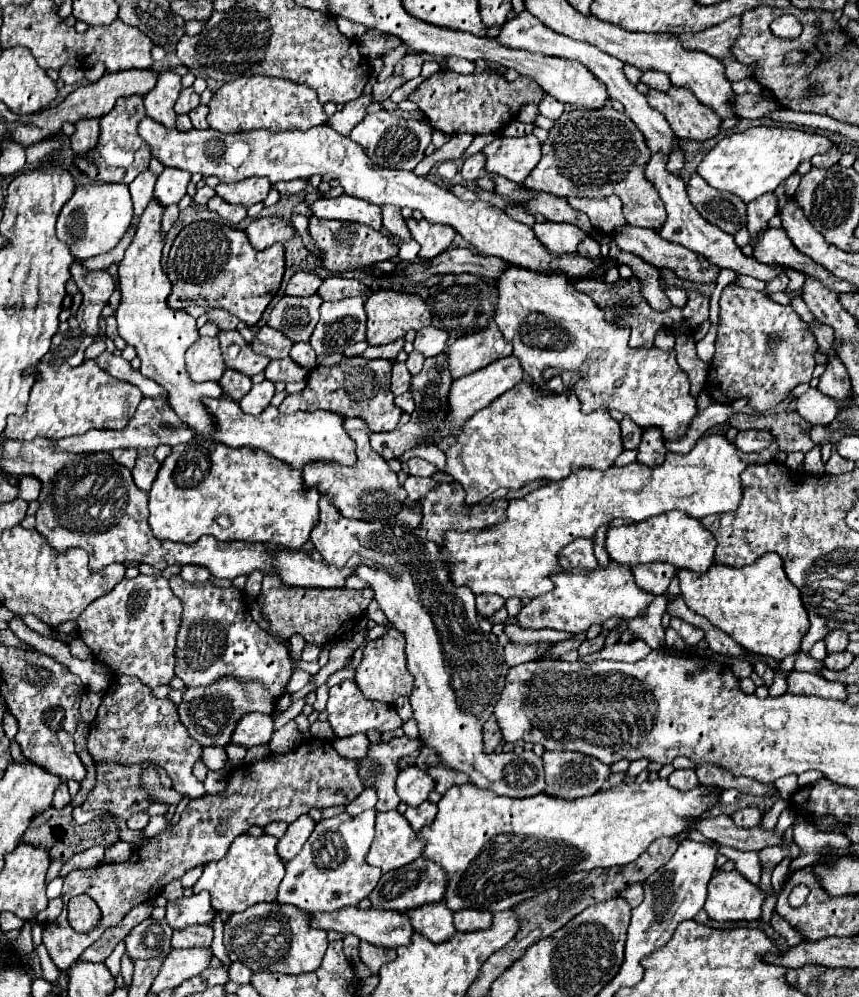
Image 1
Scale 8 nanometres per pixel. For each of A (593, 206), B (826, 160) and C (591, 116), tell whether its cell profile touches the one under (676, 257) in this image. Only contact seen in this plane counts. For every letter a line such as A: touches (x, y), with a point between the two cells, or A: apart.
A: touches (616, 227)
B: apart
C: touches (642, 226)

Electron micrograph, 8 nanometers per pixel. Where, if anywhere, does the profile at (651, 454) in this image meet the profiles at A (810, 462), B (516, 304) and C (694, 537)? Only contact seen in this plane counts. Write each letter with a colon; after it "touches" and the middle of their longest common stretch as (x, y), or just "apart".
A: apart
B: touches (658, 428)
C: apart

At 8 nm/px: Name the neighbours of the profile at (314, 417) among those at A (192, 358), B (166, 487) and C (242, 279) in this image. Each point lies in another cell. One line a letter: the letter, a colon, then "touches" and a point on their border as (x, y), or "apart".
A: apart
B: touches (257, 449)
C: apart

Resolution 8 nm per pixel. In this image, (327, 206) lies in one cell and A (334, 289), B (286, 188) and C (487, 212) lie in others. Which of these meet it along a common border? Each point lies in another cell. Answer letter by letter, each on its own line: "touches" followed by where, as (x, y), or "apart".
A: apart
B: apart
C: touches (362, 199)

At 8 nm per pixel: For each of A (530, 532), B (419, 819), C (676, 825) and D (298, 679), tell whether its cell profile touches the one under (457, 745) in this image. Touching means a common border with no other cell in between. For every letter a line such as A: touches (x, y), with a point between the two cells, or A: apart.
A: touches (451, 576)
B: apart
C: touches (503, 795)
D: apart

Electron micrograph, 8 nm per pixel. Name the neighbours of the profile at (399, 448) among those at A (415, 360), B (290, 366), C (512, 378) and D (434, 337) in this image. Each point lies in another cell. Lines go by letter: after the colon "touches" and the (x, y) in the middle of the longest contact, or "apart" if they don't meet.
A: touches (420, 369)
B: apart
C: touches (448, 402)
D: touches (435, 354)

